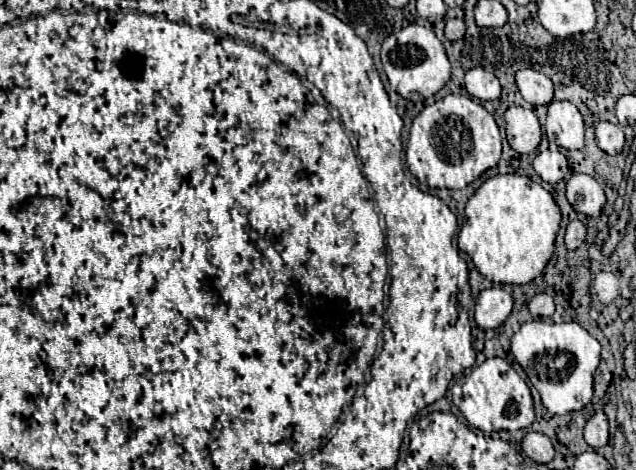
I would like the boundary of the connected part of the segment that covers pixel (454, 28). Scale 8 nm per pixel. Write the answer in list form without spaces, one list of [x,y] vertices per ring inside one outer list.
[[[451,18],[447,20],[447,26],[445,26],[445,38],[447,40],[461,40],[465,34],[465,22],[459,20],[459,18]]]

